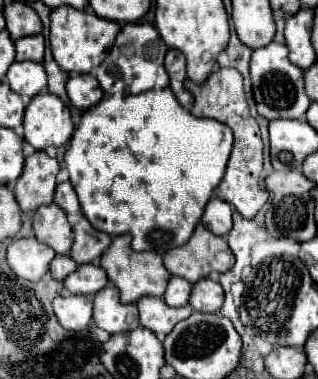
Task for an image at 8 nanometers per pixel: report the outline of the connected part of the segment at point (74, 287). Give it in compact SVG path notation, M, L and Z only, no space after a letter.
M82 265L64 279L64 287L74 295L94 295L108 285L106 271L100 265Z

